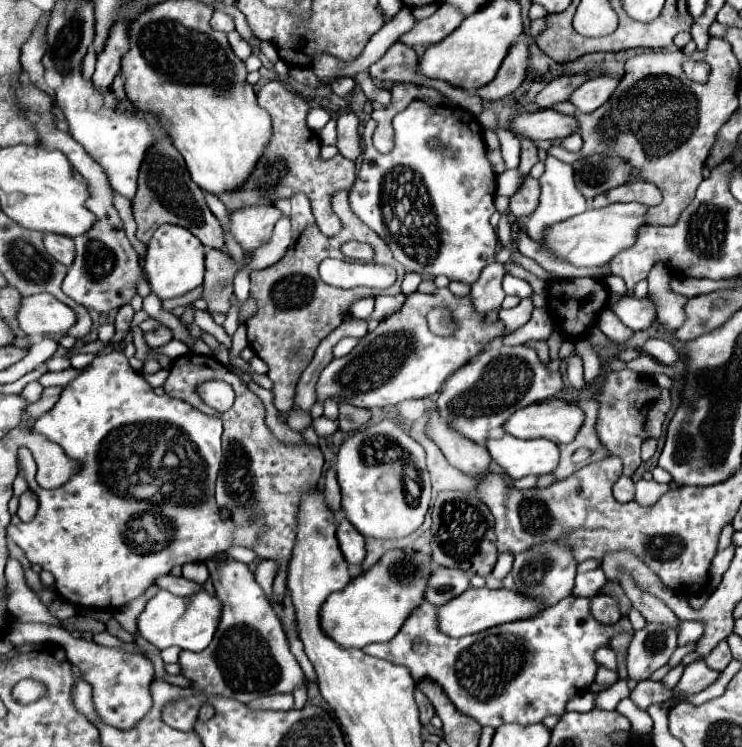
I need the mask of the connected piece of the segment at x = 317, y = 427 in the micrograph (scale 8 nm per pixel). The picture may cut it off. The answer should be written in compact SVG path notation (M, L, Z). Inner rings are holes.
M322 415L322 417L314 419L314 431L318 433L318 437L328 437L328 435L332 435L336 431L336 423Z

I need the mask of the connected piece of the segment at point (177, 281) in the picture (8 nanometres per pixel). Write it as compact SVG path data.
M160 225L148 243L144 271L150 283L150 291L160 299L172 299L186 295L194 287L202 285L204 277L204 245L188 229L178 225Z

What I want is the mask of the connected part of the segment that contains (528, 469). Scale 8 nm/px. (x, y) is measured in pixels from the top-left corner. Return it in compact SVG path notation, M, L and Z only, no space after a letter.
M504 435L486 443L492 461L496 461L506 475L522 479L526 475L546 475L558 465L558 447L548 439L516 439Z

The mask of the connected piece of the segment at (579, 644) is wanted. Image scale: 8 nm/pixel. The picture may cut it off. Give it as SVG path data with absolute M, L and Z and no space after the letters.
M566 597L558 605L544 609L540 615L532 619L502 623L498 627L490 627L486 631L462 639L446 637L438 629L436 619L438 619L438 607L424 601L410 613L410 617L404 621L402 629L392 641L366 645L362 651L366 655L380 657L408 667L416 683L420 683L422 679L432 679L444 689L448 699L462 715L472 717L482 727L490 725L494 729L504 723L530 725L530 723L540 723L548 715L562 715L566 703L574 695L580 695L596 679L598 663L594 659L594 653L600 647L610 647L610 641L618 633L628 633L628 635L634 633L628 617L622 617L614 625L602 625L600 621L596 621L590 613L588 597Z

